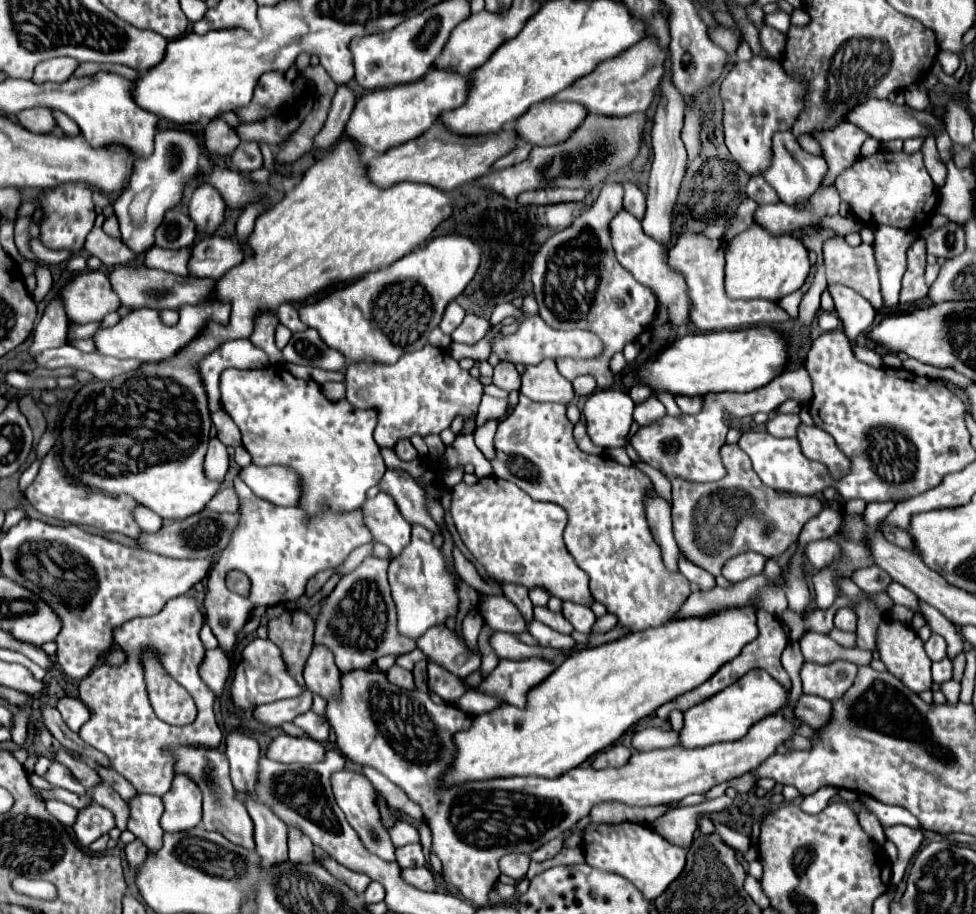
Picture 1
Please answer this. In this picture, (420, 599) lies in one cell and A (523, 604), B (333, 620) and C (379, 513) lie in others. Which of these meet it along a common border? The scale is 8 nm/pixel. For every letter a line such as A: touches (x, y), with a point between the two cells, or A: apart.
A: apart
B: touches (395, 606)
C: touches (405, 545)

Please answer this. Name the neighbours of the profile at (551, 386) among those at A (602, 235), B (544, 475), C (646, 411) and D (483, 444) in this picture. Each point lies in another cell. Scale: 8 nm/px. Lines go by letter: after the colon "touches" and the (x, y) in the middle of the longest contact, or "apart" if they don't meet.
A: touches (561, 373)
B: touches (541, 401)
C: apart
D: apart

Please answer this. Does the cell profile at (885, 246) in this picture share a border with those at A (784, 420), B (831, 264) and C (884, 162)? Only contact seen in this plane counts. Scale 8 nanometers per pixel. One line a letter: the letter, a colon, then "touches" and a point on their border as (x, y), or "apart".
A: apart
B: touches (878, 274)
C: touches (894, 227)

